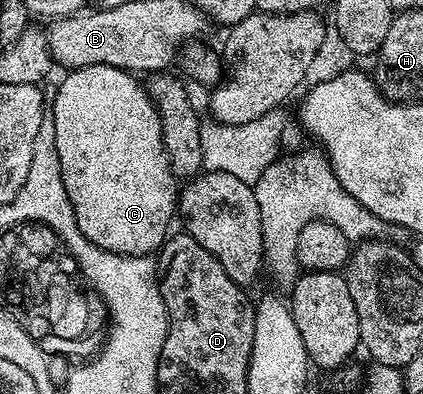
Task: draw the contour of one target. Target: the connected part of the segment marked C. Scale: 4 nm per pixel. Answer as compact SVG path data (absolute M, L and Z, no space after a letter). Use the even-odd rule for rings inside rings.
M113 65L77 67L64 75L67 76L57 83L49 110L56 129L61 181L65 181L65 193L69 193L69 205L73 205L77 225L93 245L109 253L154 256L167 242L172 230L171 218L174 220L177 215L177 180L165 153L161 117L155 102L132 72Z

